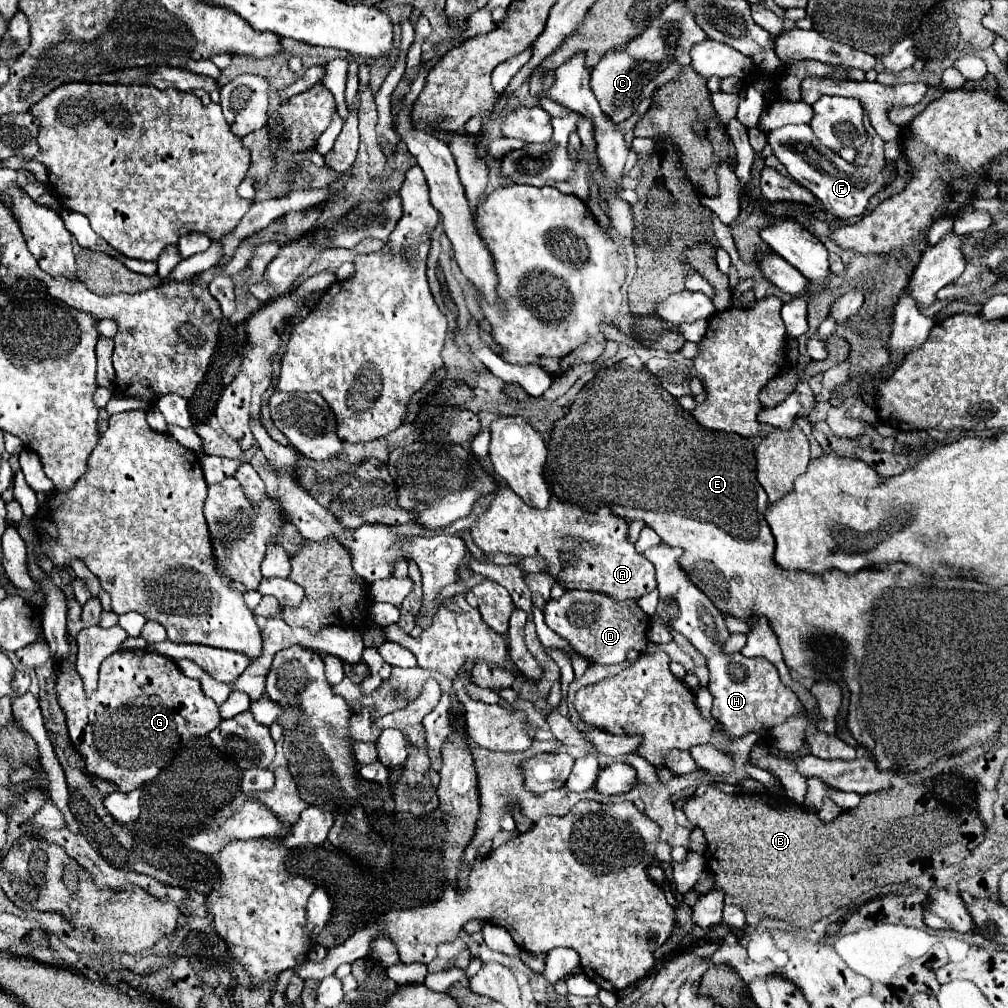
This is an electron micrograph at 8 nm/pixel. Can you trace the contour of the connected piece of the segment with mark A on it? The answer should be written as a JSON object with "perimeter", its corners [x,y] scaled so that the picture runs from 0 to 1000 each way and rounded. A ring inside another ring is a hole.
{"perimeter":[[[494,480],[492,490],[488,490],[486,502],[478,508],[474,522],[466,526],[466,532],[474,544],[478,544],[482,558],[488,558],[488,548],[504,548],[512,552],[540,552],[546,560],[546,569],[562,579],[562,585],[591,585],[605,593],[635,593],[651,583],[649,562],[639,552],[633,550],[629,540],[621,534],[623,518],[609,512],[603,502],[585,510],[569,500],[558,500],[554,494],[546,496],[546,502],[532,506],[520,500],[502,480]],[[573,532],[581,542],[569,542],[563,534]],[[556,550],[565,550],[571,554],[569,563],[558,565]]]}

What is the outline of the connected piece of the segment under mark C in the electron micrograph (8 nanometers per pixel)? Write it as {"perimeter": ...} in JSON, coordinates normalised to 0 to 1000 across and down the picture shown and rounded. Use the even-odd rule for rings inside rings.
{"perimeter":[[[667,2],[659,8],[651,22],[629,38],[619,50],[605,50],[587,67],[587,91],[595,101],[597,111],[611,123],[627,115],[631,105],[647,95],[661,81],[669,81],[679,65],[685,63],[685,48],[700,38],[698,30],[690,24],[688,14],[681,8],[681,2]]]}

